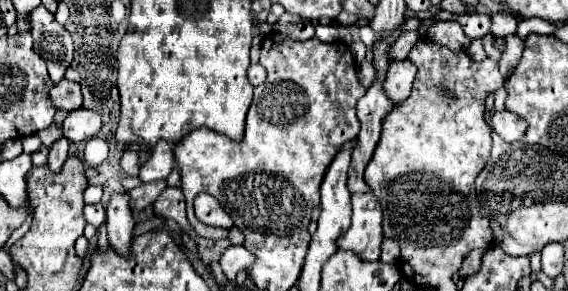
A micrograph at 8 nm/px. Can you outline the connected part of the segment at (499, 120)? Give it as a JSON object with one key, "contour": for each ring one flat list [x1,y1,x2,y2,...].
{"contour":[[496,111,492,115,492,127,504,141,514,143,514,141,520,141,524,137,528,123,510,111]]}

